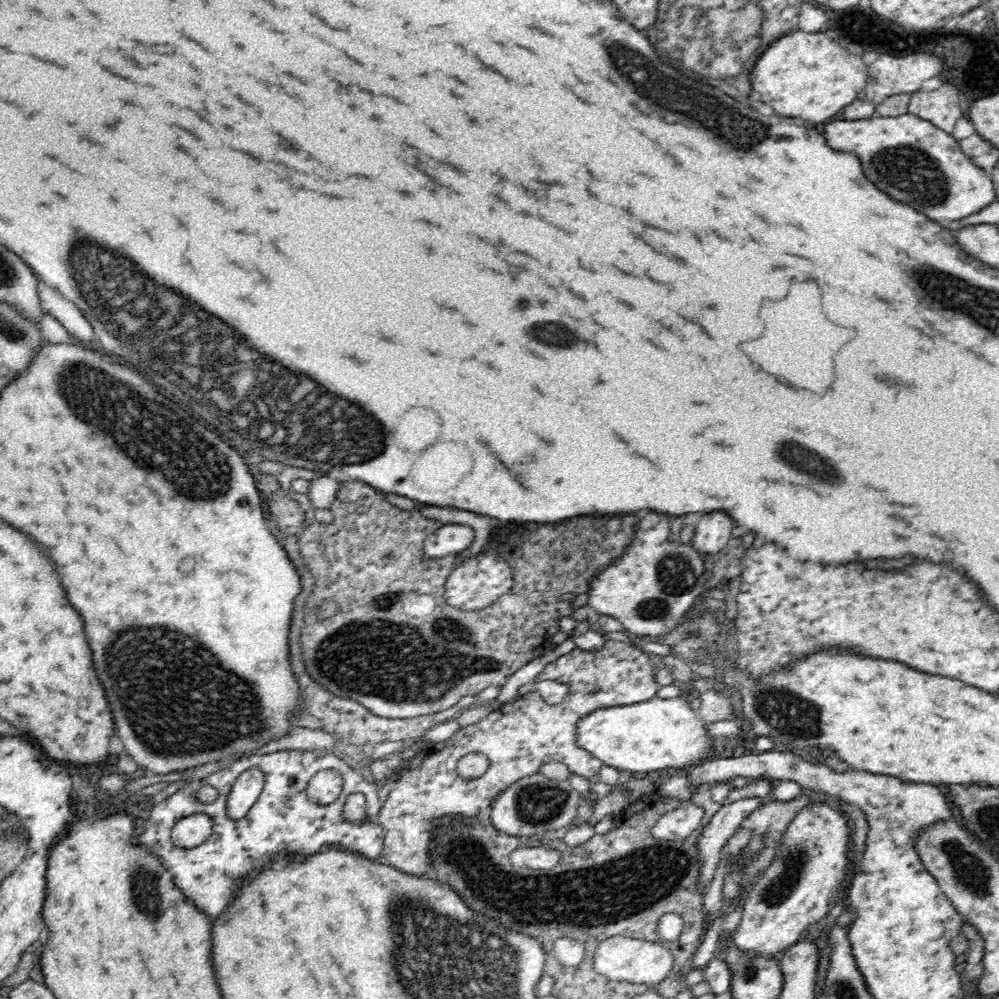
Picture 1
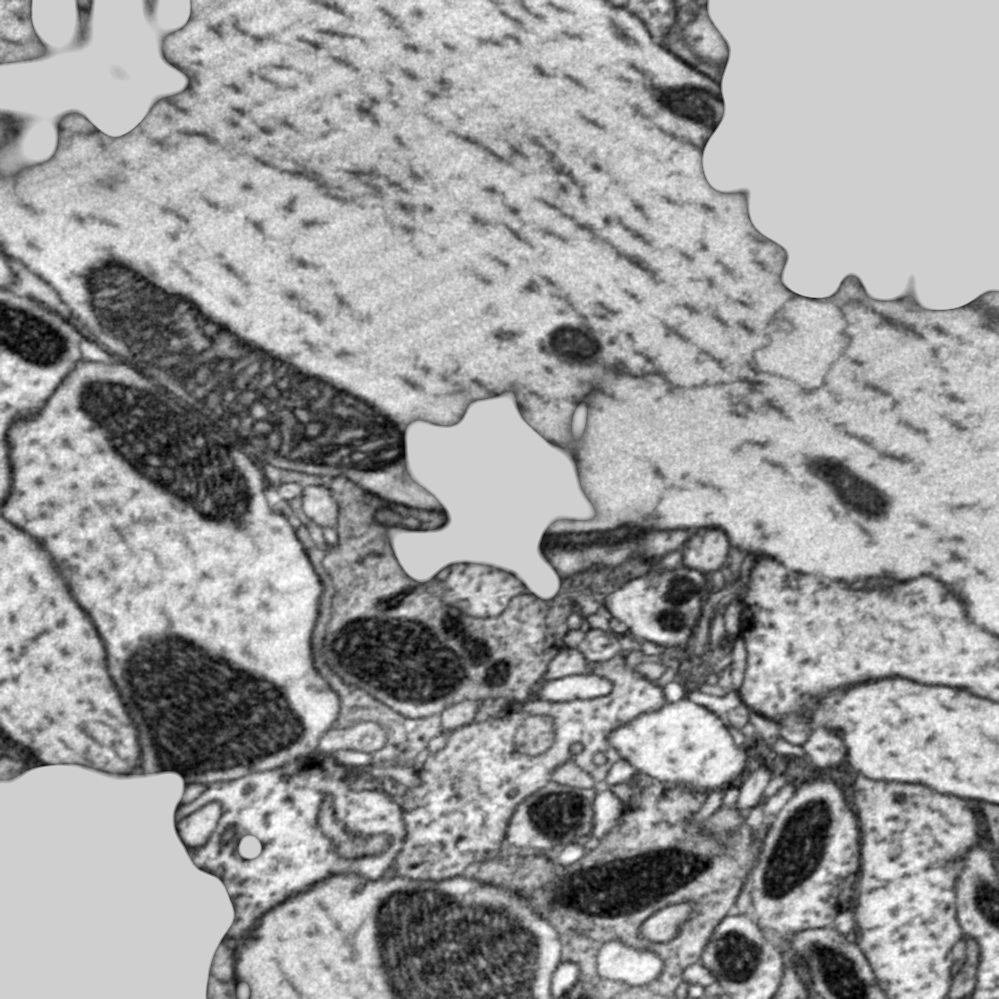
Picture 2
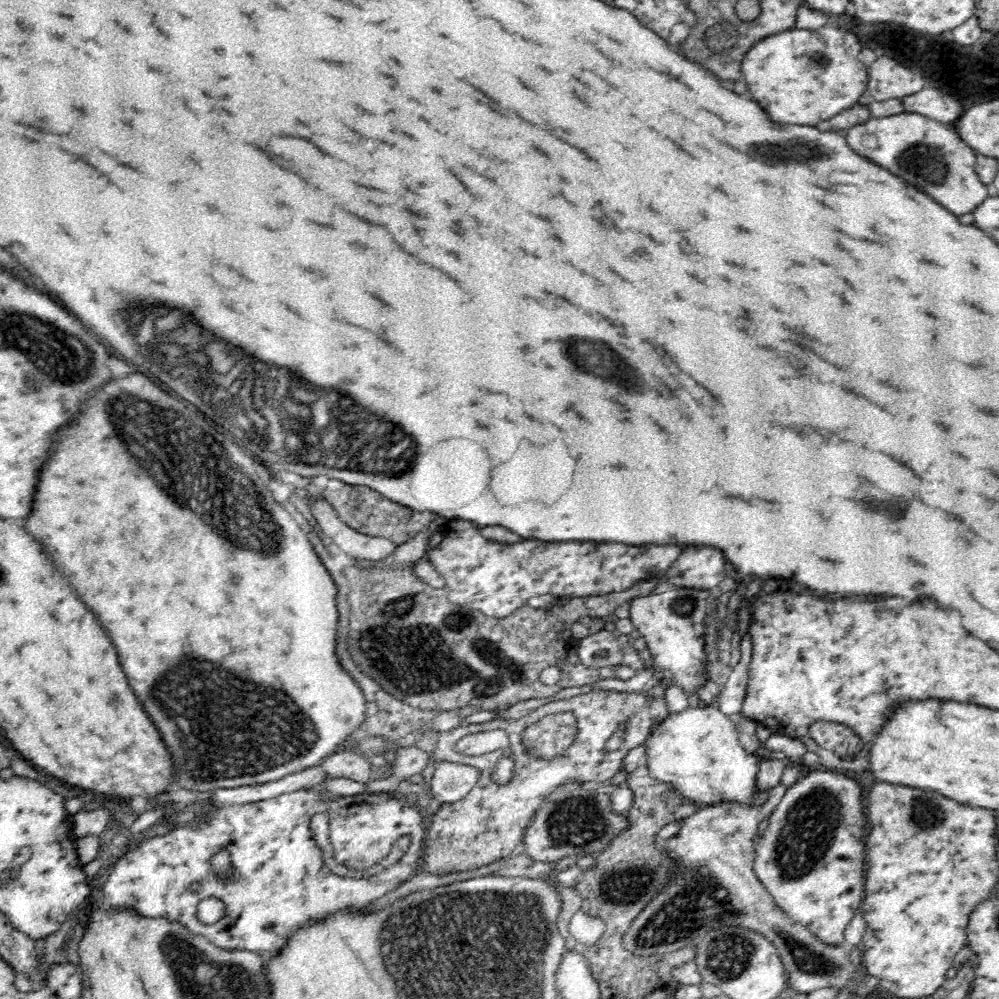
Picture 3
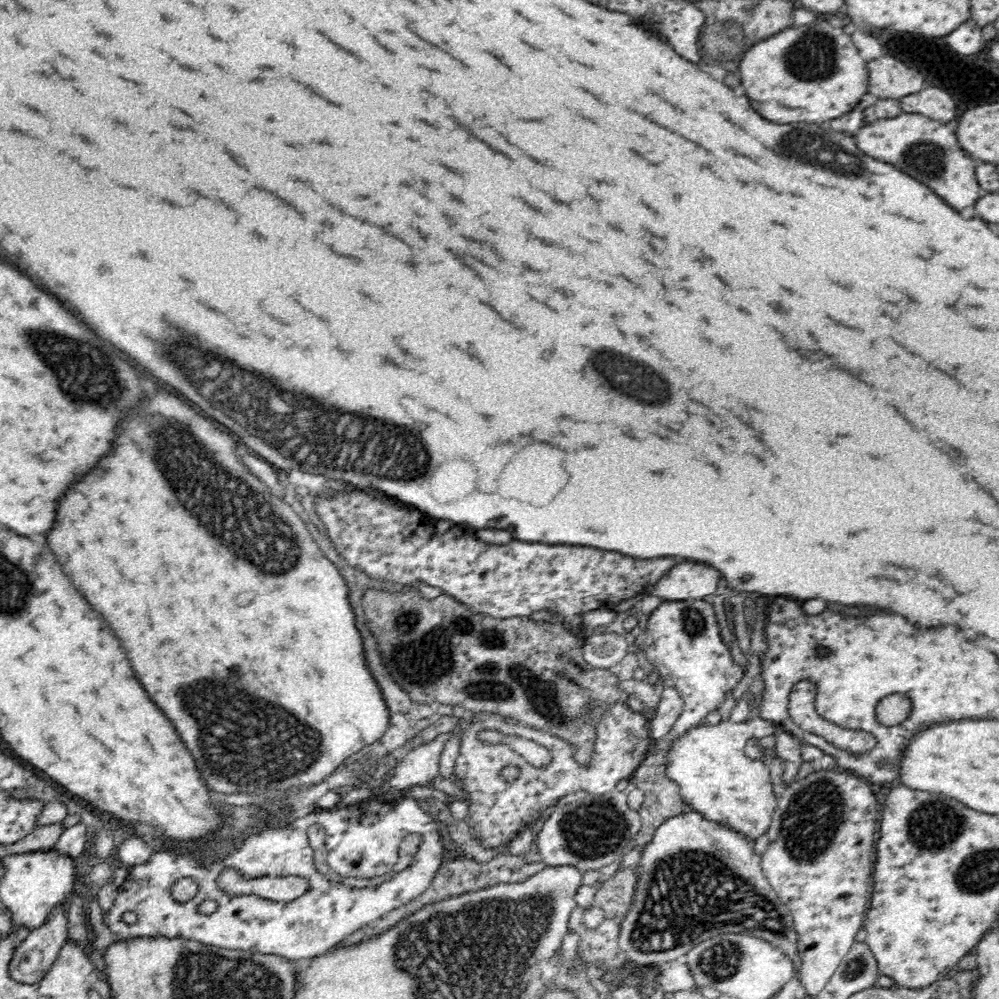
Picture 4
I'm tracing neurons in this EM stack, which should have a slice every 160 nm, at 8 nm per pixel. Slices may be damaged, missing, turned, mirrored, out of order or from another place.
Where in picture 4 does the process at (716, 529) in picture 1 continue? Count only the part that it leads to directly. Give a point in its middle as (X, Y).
(688, 581)

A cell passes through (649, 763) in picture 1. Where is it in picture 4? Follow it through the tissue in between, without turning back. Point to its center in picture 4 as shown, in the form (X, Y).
(717, 779)

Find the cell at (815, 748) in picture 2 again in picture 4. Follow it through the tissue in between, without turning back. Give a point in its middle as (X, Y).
(868, 658)

